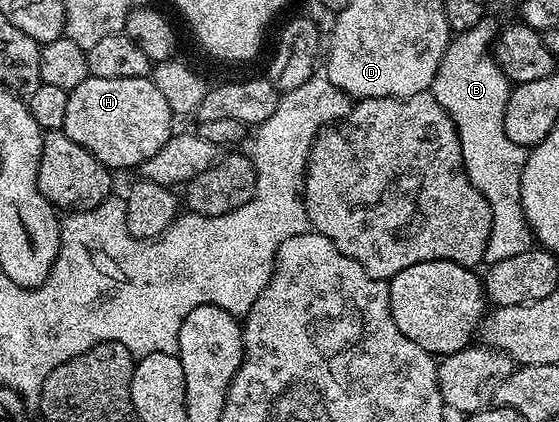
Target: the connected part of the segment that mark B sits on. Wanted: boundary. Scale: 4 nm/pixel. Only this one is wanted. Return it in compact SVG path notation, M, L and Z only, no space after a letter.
M490 18L479 20L477 26L458 33L448 44L429 89L431 95L437 98L439 105L444 108L455 124L461 142L464 172L470 178L472 186L489 202L491 233L483 255L488 265L501 262L501 258L513 258L517 254L525 254L525 250L533 247L531 228L527 224L521 206L521 174L523 164L527 160L527 152L524 145L513 142L509 134L505 134L505 106L513 85L499 69L499 64L493 55L496 35L497 24L494 24Z

